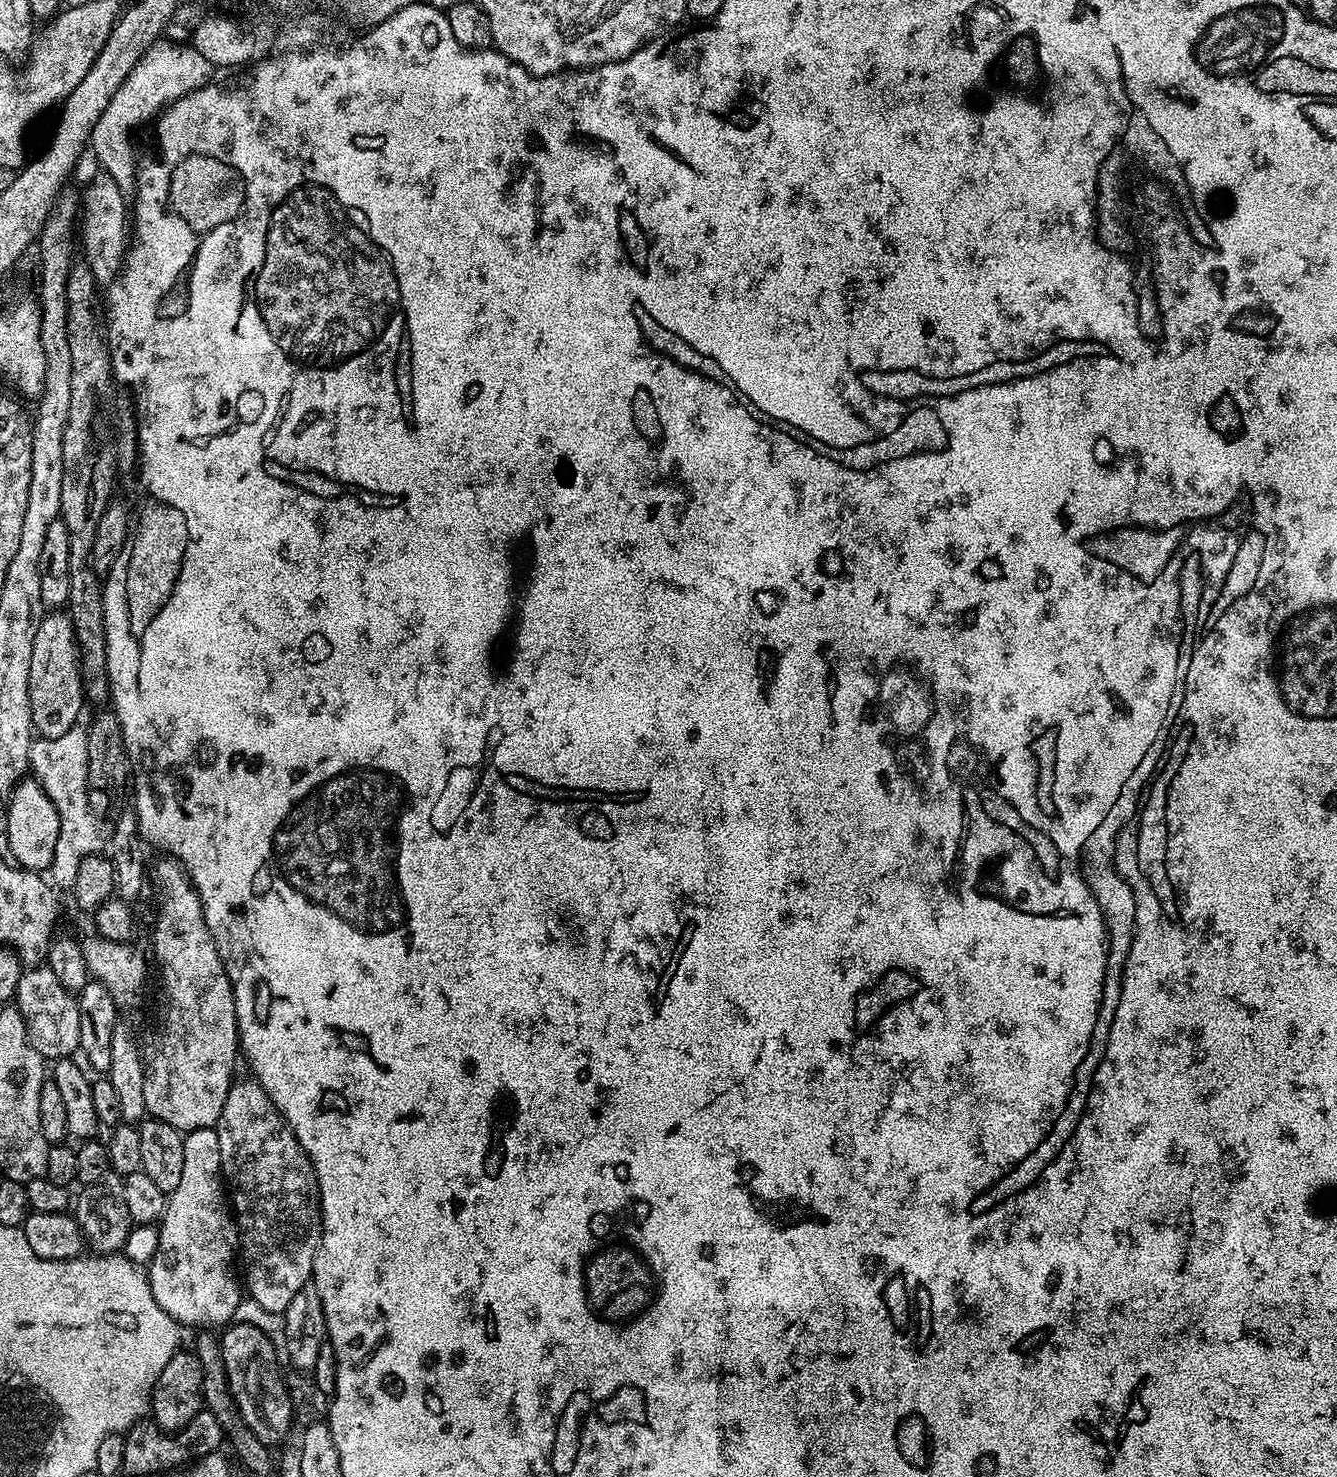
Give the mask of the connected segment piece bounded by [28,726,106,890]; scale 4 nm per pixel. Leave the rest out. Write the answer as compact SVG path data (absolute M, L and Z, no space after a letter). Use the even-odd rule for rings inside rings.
M80 726L71 728L59 738L37 737L33 739L28 760L34 779L45 790L58 812L60 826L58 840L54 845L50 880L60 890L72 889L82 858L97 855L106 844L105 837L100 837L100 824L96 821L96 812L88 801L90 789L88 787L87 741L87 731Z

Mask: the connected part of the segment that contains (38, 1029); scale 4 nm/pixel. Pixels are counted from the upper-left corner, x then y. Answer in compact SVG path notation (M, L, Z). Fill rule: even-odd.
M32 966L21 971L14 997L14 1007L22 1014L34 1050L45 1061L55 1062L72 1058L80 1052L82 1018L77 997L58 982L58 974L47 966Z

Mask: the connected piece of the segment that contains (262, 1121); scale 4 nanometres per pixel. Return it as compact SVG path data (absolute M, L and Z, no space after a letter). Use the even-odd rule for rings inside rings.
M254 1078L247 1079L248 1080L237 1079L235 1083L233 1083L231 1090L226 1094L226 1106L222 1106L222 1118L218 1118L218 1122L215 1126L216 1133L218 1134L218 1150L220 1151L220 1170L224 1177L224 1183L226 1185L227 1191L230 1193L230 1207L234 1213L234 1219L238 1229L238 1256L242 1261L242 1268L244 1264L244 1276L242 1272L243 1287L246 1289L247 1295L248 1292L250 1295L252 1295L253 1302L256 1303L262 1311L282 1314L286 1310L286 1306L290 1306L290 1302L292 1299L294 1299L294 1294L298 1294L298 1290L302 1290L304 1285L309 1283L312 1274L312 1263L316 1257L316 1251L320 1247L320 1229L322 1227L322 1217L320 1215L320 1188L316 1185L316 1171L314 1170L314 1166L310 1162L310 1158L302 1150L302 1146L296 1141L296 1135L292 1133L291 1126L289 1126L288 1123L284 1120L284 1116L274 1106L274 1102L272 1099L270 1099L270 1097L268 1097L266 1090L262 1090L262 1086L258 1083L258 1081Z

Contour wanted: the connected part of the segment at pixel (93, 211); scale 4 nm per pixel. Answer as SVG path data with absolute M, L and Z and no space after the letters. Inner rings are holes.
M99 174L82 192L82 224L84 220L83 263L94 273L97 281L111 282L124 267L126 245L130 240L130 208L124 205L125 193L107 174Z

